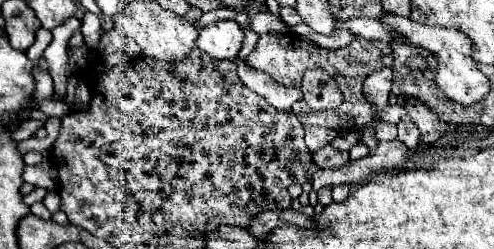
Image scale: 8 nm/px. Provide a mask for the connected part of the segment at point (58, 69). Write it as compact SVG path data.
M75 16L69 18L63 26L55 27L51 31L52 41L42 54L49 64L49 74L53 80L54 90L58 94L67 93L69 77L67 42L71 34L77 32L79 28L81 28L81 20Z

